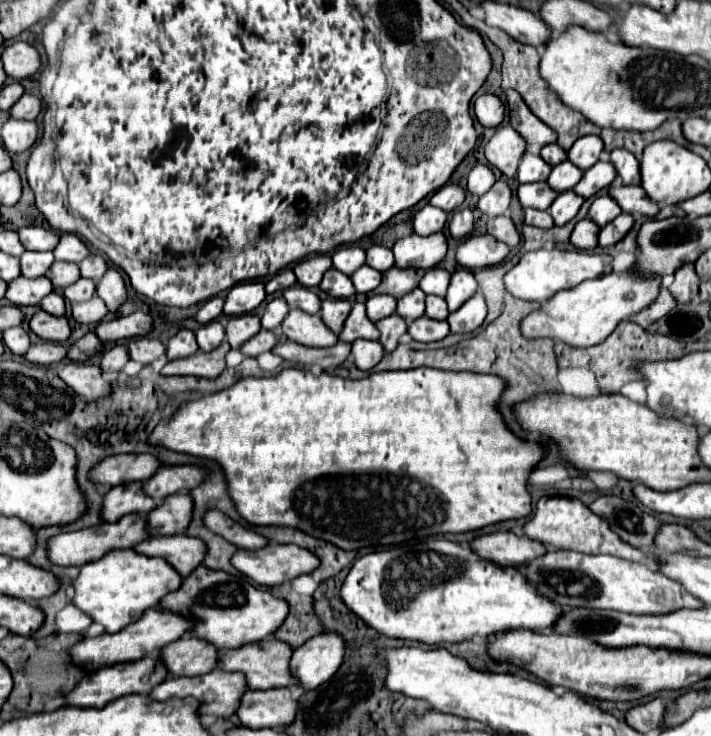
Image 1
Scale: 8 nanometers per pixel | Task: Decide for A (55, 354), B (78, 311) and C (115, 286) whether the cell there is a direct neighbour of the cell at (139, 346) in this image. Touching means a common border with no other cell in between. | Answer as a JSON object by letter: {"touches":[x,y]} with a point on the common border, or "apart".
{"A":"apart","B":"apart","C":"apart"}

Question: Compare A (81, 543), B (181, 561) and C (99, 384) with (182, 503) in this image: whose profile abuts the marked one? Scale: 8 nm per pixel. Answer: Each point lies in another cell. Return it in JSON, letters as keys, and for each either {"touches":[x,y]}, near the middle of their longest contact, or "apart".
{"A":{"touches":[145,525]},"B":{"touches":[166,534]},"C":"apart"}

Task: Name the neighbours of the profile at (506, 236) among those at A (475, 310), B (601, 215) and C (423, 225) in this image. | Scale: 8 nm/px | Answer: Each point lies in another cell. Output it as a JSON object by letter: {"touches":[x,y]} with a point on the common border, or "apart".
{"A":"apart","B":"apart","C":"apart"}

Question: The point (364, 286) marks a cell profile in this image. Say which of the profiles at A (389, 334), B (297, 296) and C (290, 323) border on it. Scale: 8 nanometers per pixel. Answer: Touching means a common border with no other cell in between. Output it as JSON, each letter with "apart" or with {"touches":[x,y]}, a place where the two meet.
{"A":"apart","B":"apart","C":"apart"}

